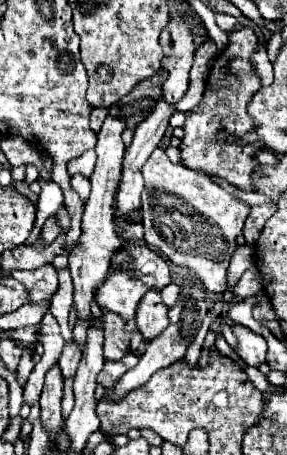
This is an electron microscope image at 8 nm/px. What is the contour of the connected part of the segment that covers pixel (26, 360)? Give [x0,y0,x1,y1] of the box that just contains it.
[17,352,33,388]

